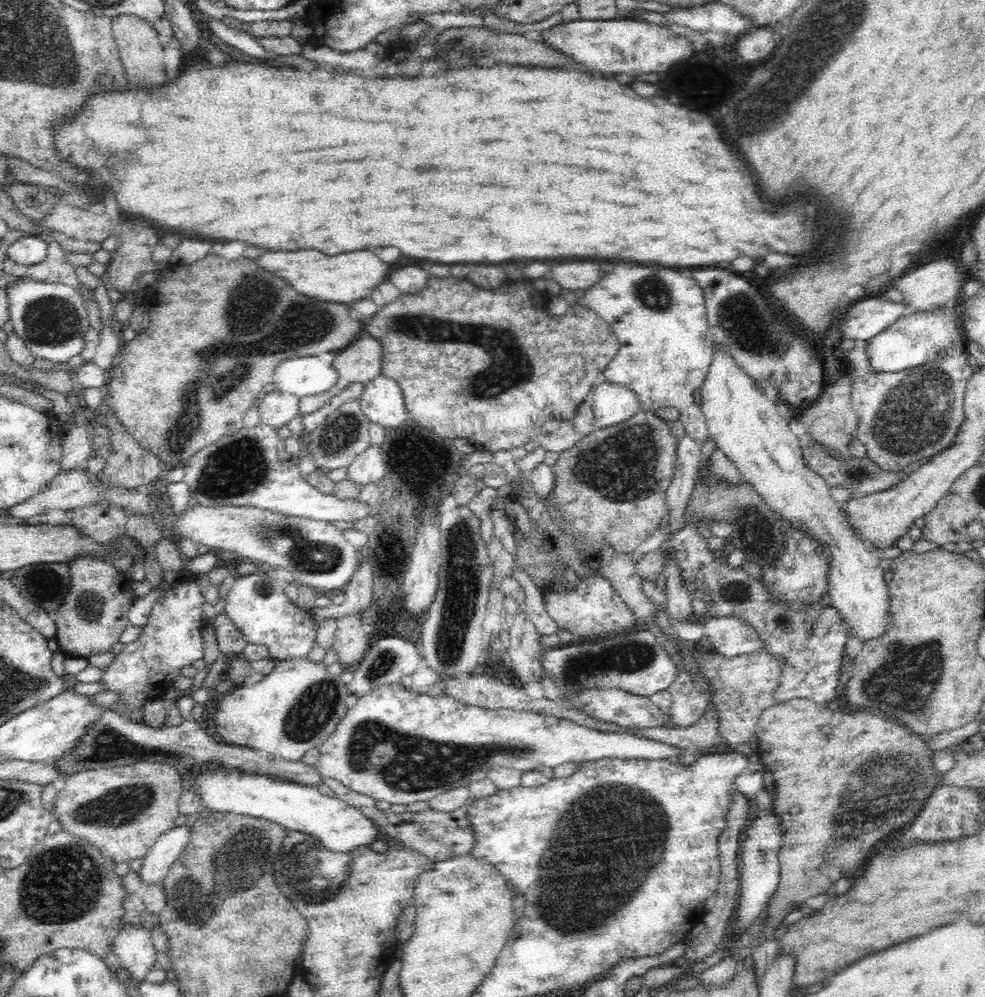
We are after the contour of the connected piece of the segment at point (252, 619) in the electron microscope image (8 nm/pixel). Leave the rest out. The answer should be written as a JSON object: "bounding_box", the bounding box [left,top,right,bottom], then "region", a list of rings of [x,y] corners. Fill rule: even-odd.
{"bounding_box":[221,572,317,660],"region":[[[258,572],[237,576],[226,594],[221,611],[242,631],[248,643],[267,646],[272,660],[308,658],[316,643],[317,624],[313,615],[288,599],[284,585],[274,580],[274,574]]]}

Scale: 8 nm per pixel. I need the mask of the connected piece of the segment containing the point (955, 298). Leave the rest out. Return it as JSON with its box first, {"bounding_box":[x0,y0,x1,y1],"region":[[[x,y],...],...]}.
{"bounding_box":[892,258,965,312],"region":[[[936,258],[936,260],[926,262],[916,270],[899,277],[892,286],[895,286],[903,294],[903,302],[910,312],[931,311],[956,305],[960,301],[962,286],[965,282],[964,275],[958,272],[956,266],[956,262],[950,258]]]}

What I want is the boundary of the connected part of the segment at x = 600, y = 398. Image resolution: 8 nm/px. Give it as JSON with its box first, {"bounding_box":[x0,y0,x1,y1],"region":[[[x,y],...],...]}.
{"bounding_box":[592,379,643,429],"region":[[[601,379],[592,390],[593,412],[599,429],[628,421],[643,407],[630,389]]]}

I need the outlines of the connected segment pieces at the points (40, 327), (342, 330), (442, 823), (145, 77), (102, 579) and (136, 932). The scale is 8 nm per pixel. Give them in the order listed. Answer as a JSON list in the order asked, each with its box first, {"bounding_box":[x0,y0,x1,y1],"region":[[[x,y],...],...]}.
[{"bounding_box":[7,279,90,363],"region":[[[16,279],[7,289],[9,319],[13,329],[36,358],[54,363],[68,362],[88,346],[84,333],[90,328],[88,311],[76,288],[62,283]]]},{"bounding_box":[105,252,364,470],"region":[[[212,252],[208,253],[208,256],[196,260],[196,262],[168,265],[158,273],[157,279],[146,288],[142,304],[150,313],[150,326],[144,332],[137,334],[134,339],[123,342],[118,362],[108,374],[105,402],[110,406],[113,414],[125,430],[133,436],[134,441],[142,449],[152,452],[160,461],[166,463],[165,468],[167,470],[183,465],[184,462],[188,463],[199,451],[215,444],[223,436],[242,429],[248,409],[256,405],[263,394],[262,387],[273,382],[278,363],[296,356],[318,356],[326,352],[336,353],[341,351],[358,339],[358,333],[364,328],[363,324],[352,319],[350,309],[346,304],[324,302],[298,294],[287,280],[278,278],[271,272],[266,272],[263,268],[260,268],[256,264],[255,258],[228,260],[221,254],[216,255]]]},{"bounding_box":[322,777,475,862],"region":[[[322,777],[322,783],[335,792],[336,798],[357,808],[364,813],[364,816],[372,819],[374,824],[378,824],[381,830],[391,836],[392,839],[396,839],[396,842],[426,855],[434,862],[470,853],[473,849],[475,836],[467,817],[467,806],[462,806],[452,812],[438,812],[432,808],[432,810],[426,810],[422,814],[410,814],[410,812],[392,814],[392,812],[382,812],[386,808],[392,810],[389,807],[380,805],[371,796],[351,791],[350,788],[337,780]]]},{"bounding_box":[111,15,169,88],"region":[[[119,15],[112,17],[111,27],[119,50],[119,57],[126,68],[130,88],[150,88],[156,84],[166,84],[169,81],[165,64],[165,46],[160,44],[158,31],[148,21],[134,15]]]},{"bounding_box":[52,556,136,658],"region":[[[80,556],[68,563],[68,568],[71,578],[69,592],[60,608],[52,613],[59,652],[78,658],[108,652],[129,624],[127,614],[136,598],[132,580],[112,563],[92,556]]]},{"bounding_box":[113,925,157,981],"region":[[[127,925],[122,928],[114,939],[113,952],[121,968],[126,969],[134,981],[142,981],[156,964],[157,950],[153,945],[152,934],[143,927]]]}]

